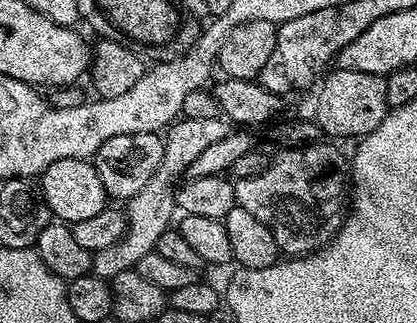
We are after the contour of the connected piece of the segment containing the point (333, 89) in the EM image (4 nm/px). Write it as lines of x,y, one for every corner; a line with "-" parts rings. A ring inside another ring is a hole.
332,69
318,83
317,91
319,95
315,98
315,114
313,121
322,128
324,135
331,140
339,140
335,138
352,138
358,140
363,135
373,132
373,128
377,128
377,124
381,124
381,120
385,120
389,109
385,100
385,84
386,77
382,74
370,74
369,72
353,72
352,70

